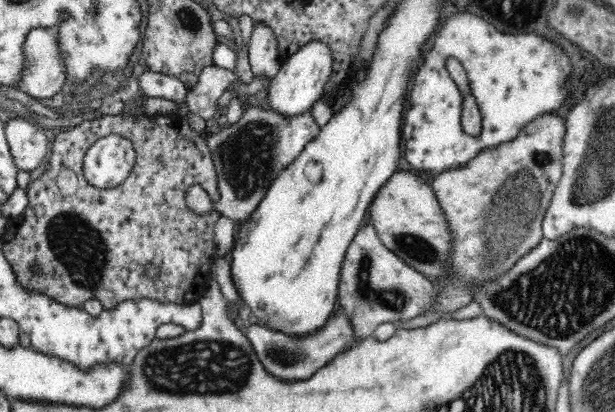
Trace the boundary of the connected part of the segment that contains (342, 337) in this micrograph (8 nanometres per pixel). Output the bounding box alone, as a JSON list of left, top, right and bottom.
[245,304,364,380]

